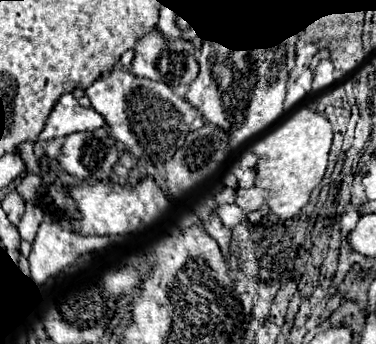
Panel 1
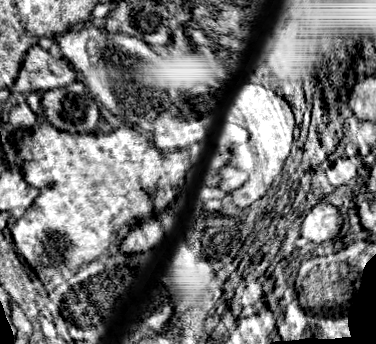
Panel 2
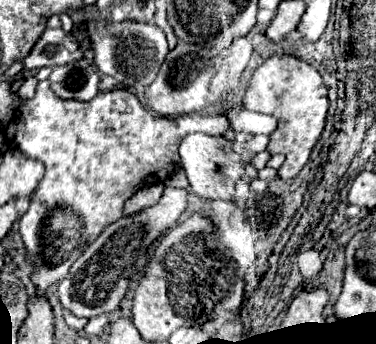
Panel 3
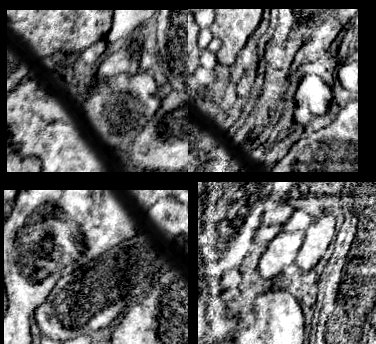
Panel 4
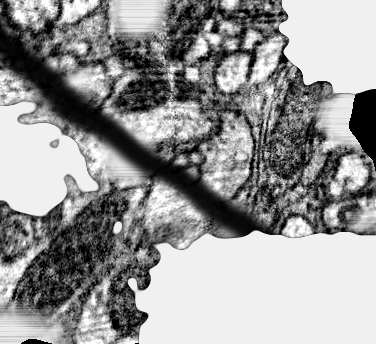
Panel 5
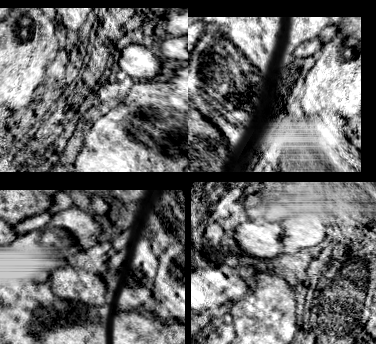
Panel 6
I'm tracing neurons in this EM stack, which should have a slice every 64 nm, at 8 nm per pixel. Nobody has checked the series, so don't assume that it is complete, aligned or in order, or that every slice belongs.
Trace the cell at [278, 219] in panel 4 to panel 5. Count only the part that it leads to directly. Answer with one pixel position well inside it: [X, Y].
[228, 28]

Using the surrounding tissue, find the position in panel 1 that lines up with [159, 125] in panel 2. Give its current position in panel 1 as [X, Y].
[179, 169]

